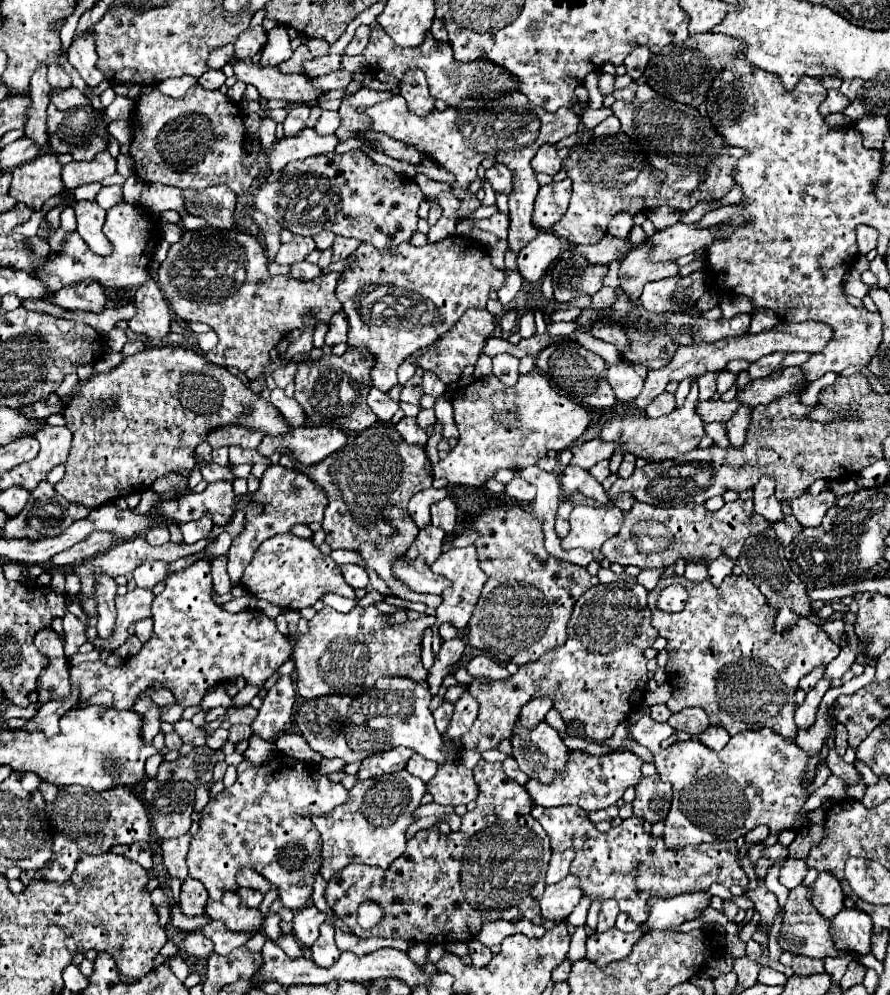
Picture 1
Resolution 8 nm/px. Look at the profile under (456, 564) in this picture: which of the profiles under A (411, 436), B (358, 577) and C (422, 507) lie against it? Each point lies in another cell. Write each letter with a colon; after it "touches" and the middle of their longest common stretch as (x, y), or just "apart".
A: apart
B: apart
C: apart

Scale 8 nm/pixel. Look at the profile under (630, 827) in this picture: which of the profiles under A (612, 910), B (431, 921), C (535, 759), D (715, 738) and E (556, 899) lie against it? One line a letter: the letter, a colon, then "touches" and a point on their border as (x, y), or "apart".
A: touches (615, 901)
B: touches (541, 827)
C: apart
D: apart
E: touches (578, 882)

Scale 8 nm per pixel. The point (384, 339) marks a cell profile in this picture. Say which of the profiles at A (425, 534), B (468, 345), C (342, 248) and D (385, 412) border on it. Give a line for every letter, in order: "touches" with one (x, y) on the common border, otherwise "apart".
A: apart
B: touches (457, 321)
C: touches (353, 250)
D: touches (379, 390)

